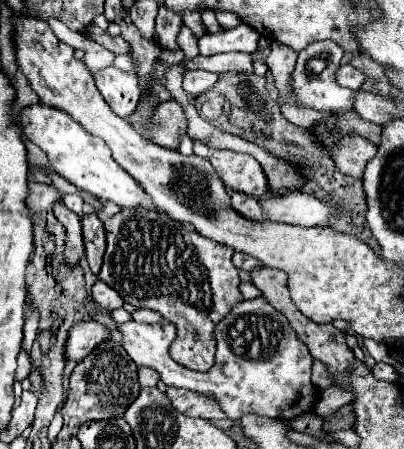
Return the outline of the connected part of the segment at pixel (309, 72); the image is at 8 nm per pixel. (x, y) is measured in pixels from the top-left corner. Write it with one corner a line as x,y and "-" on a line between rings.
330,40
314,42
308,48
304,48
302,52
298,52
296,68
292,72
292,82
290,82
290,94
298,106
312,108
318,112
352,110
354,90
348,90
348,88
342,88
340,84
336,84
336,68
340,68
342,54
344,54
344,50

